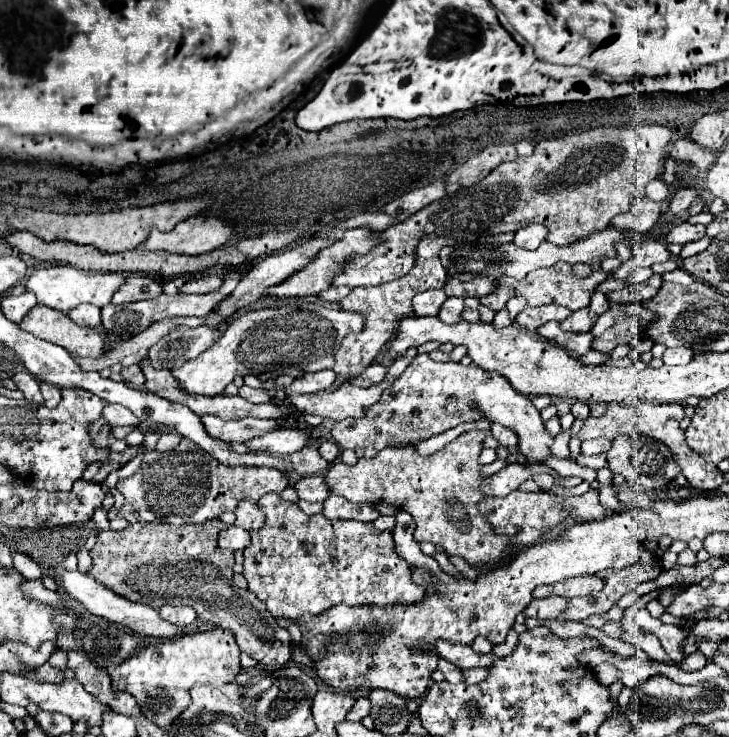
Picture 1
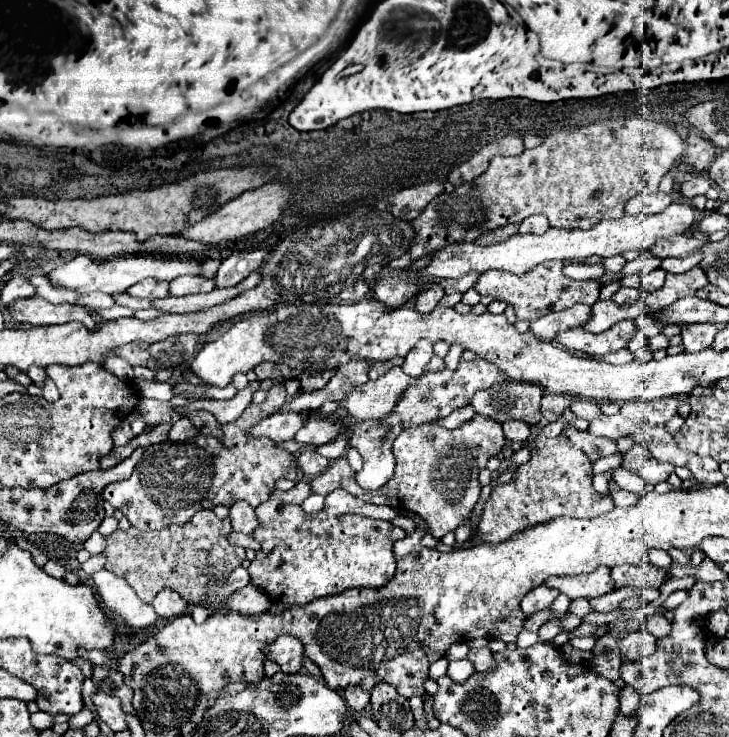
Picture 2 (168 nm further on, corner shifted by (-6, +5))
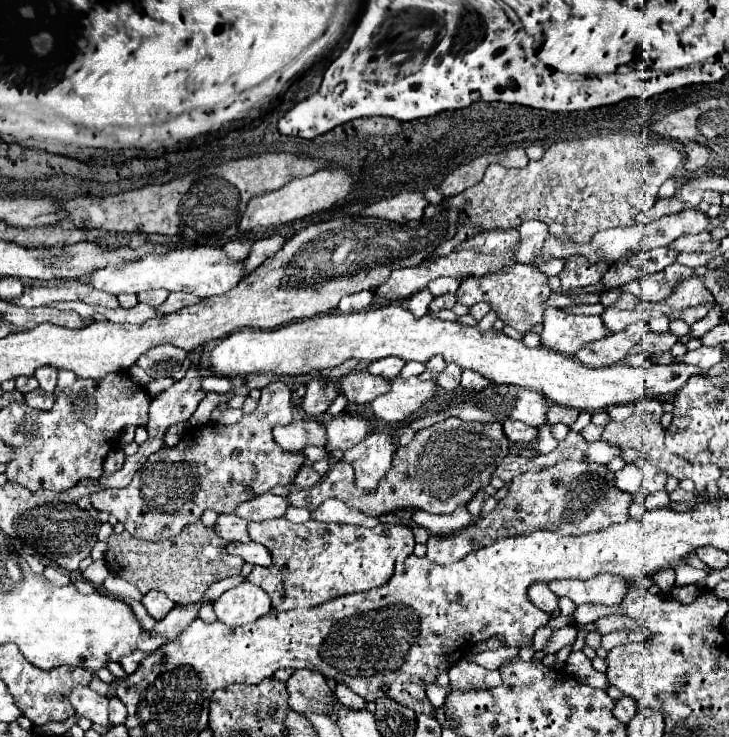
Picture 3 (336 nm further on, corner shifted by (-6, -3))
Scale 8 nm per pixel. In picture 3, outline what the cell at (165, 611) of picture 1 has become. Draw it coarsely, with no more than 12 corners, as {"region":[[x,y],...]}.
{"region":[[148,591],[142,605],[156,621],[172,611],[172,603],[164,593]]}

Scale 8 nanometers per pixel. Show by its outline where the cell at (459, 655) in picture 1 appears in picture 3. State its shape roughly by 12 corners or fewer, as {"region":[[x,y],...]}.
{"region":[[468,661],[448,671],[450,687],[458,691],[494,689],[500,671]]}

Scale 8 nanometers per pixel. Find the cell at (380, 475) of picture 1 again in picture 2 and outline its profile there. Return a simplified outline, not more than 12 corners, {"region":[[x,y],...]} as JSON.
{"region":[[482,415],[396,437],[394,477],[364,491],[344,455],[312,479],[418,513],[442,539],[470,519],[506,439]]}

